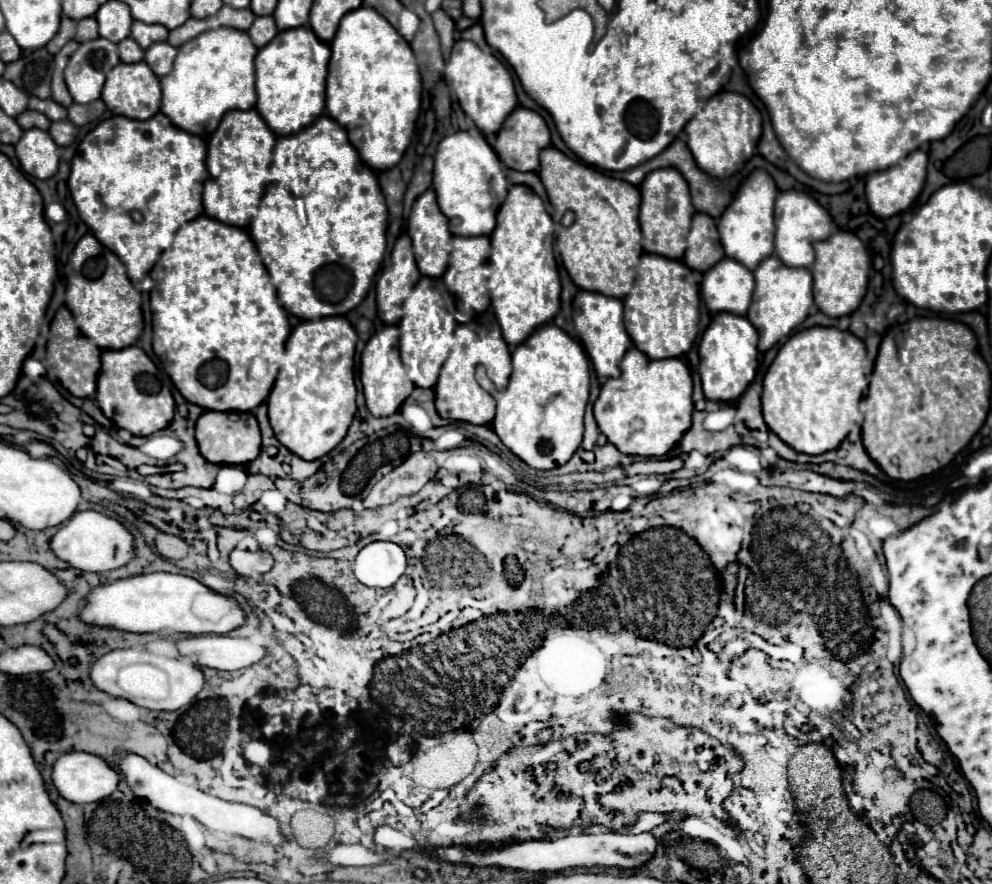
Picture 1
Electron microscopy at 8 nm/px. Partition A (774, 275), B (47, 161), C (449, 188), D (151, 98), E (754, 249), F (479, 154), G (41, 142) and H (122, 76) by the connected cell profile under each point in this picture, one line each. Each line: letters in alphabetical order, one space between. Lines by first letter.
A
B G
C F
D H
E

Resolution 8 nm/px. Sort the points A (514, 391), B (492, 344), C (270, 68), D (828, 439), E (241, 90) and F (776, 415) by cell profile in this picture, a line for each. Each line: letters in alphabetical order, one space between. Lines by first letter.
A
B
C
D F
E

